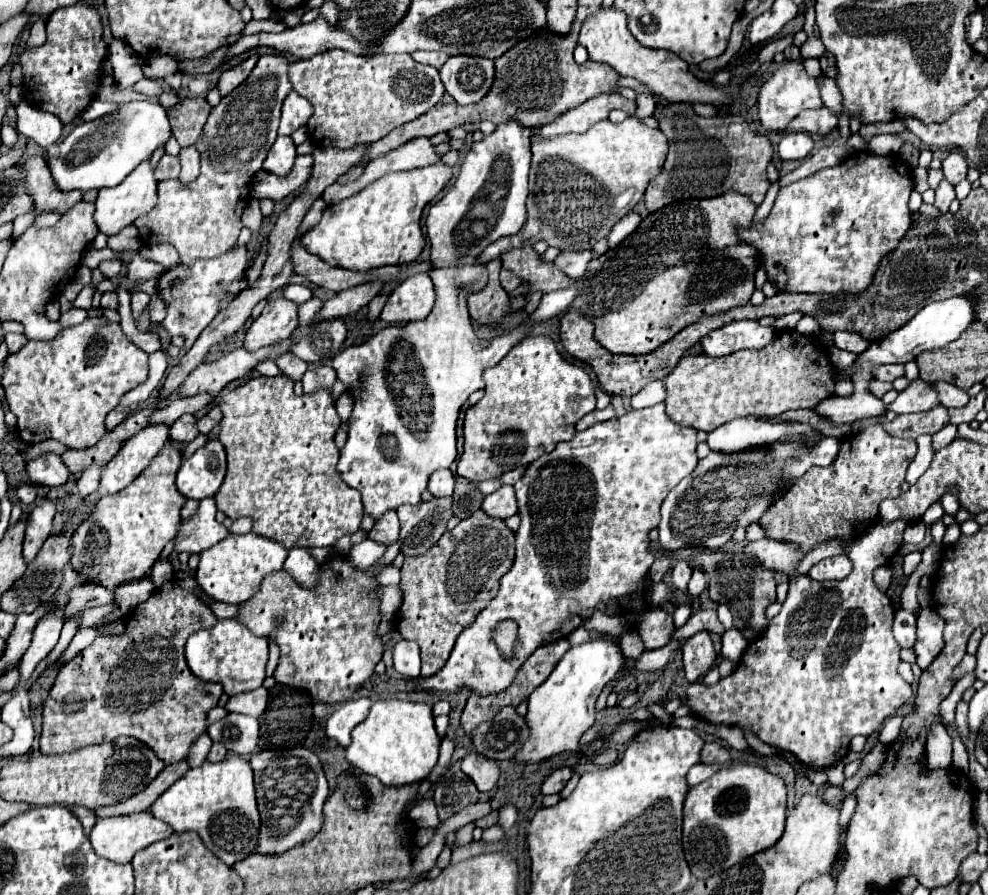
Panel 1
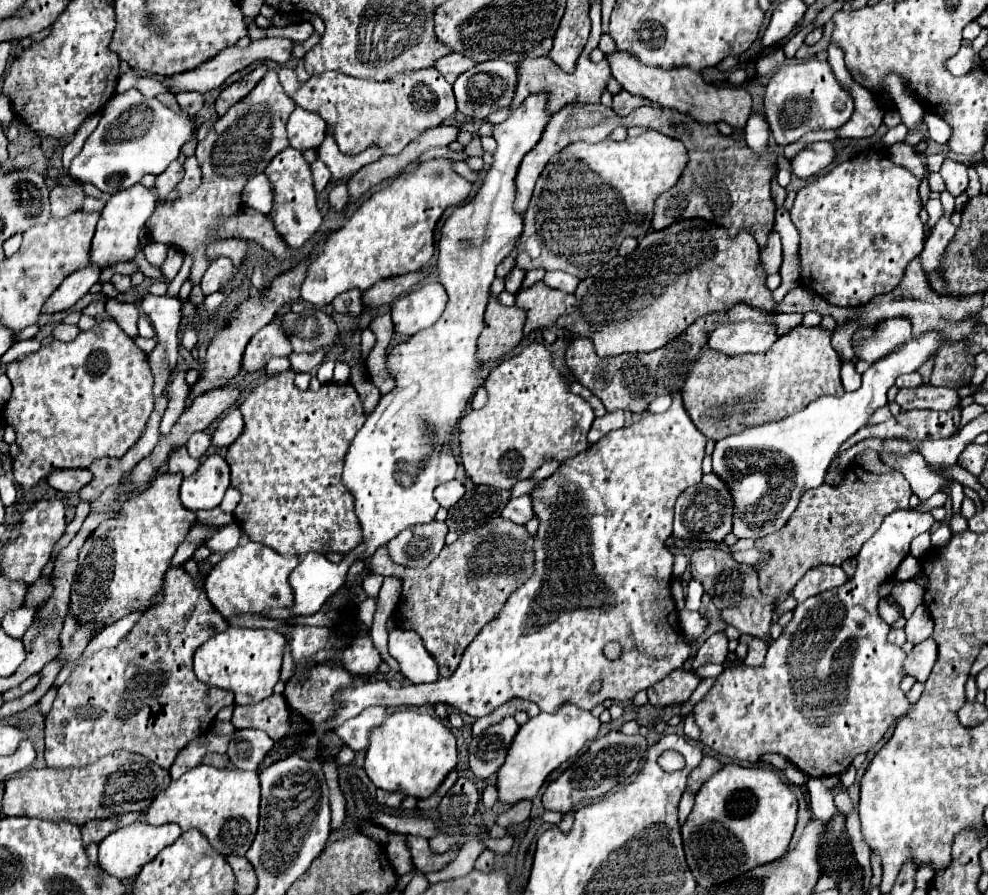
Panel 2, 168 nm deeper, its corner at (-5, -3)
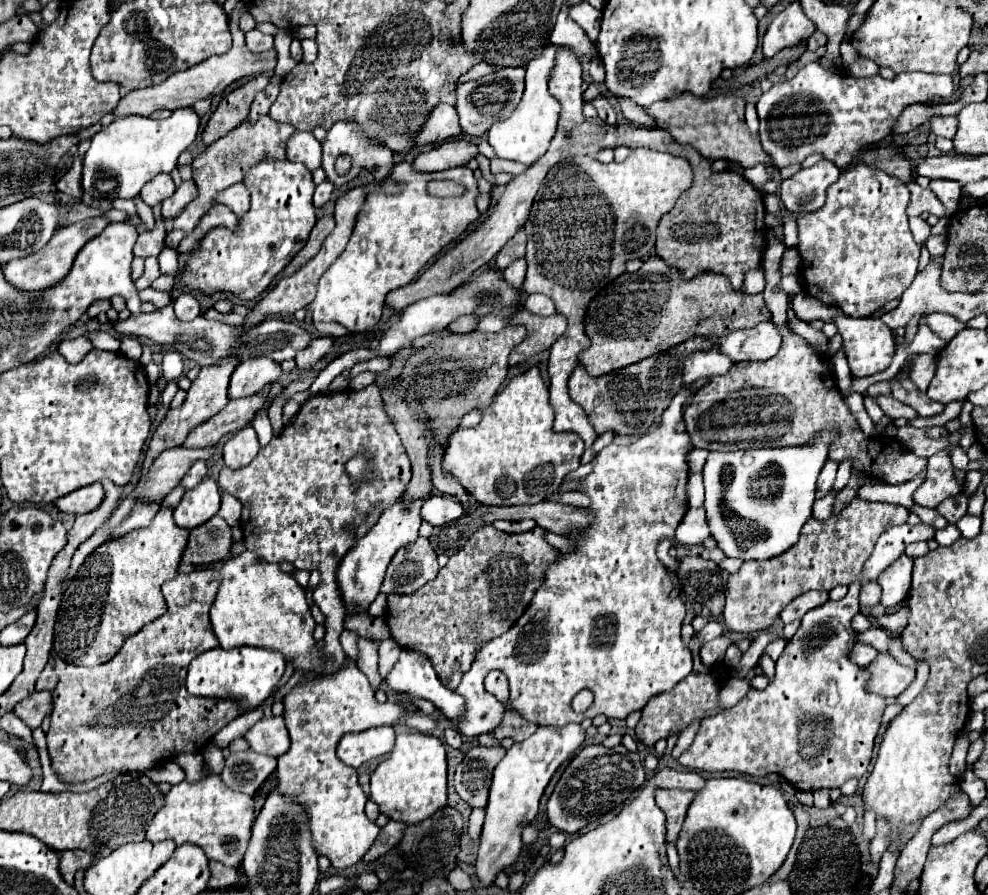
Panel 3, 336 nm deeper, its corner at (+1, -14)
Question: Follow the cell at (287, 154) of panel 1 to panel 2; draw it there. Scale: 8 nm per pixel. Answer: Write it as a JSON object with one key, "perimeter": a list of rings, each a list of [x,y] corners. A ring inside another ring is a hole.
{"perimeter":[[[284,149],[284,153],[278,153],[270,165],[264,169],[268,175],[272,189],[274,189],[274,207],[270,211],[270,219],[276,225],[276,231],[286,239],[292,247],[302,247],[314,233],[318,233],[320,225],[324,223],[324,217],[320,209],[316,207],[316,191],[312,185],[312,173],[310,165],[304,161],[302,153],[298,149]]]}

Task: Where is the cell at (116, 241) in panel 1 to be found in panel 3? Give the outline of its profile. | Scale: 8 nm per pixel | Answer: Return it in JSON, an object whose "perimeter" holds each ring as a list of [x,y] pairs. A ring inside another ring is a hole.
{"perimeter":[[[162,274],[162,276],[158,276],[158,278],[152,282],[152,288],[154,288],[154,290],[162,290],[162,292],[172,292],[174,284],[176,284],[176,278],[174,278],[174,276]]]}

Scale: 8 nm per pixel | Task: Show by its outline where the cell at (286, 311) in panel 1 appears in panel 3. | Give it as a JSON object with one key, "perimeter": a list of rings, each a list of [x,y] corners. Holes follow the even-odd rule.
{"perimeter":[[[248,358],[236,366],[228,386],[228,398],[242,398],[258,394],[264,386],[278,380],[282,374],[280,364],[268,358]]]}

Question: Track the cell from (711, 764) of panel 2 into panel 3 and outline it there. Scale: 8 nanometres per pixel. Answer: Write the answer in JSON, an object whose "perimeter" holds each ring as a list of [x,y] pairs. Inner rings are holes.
{"perimeter":[[[662,788],[656,790],[656,804],[666,814],[666,842],[676,844],[692,798],[694,792],[690,790],[662,790]]]}

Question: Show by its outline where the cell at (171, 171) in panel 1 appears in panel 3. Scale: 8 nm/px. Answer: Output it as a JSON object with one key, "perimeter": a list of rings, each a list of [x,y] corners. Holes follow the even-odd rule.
{"perimeter":[[[158,174],[154,180],[150,180],[142,192],[140,192],[140,198],[148,204],[148,206],[156,206],[160,204],[162,200],[166,200],[168,196],[174,194],[174,182],[168,174]]]}

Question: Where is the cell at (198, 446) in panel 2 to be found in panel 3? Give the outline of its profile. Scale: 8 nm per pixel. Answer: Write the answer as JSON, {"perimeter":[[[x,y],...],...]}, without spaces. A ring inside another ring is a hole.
{"perimeter":[[[198,460],[198,462],[194,462],[194,464],[190,466],[190,472],[182,478],[180,486],[182,486],[184,490],[194,488],[196,484],[200,484],[200,482],[204,480],[204,476],[206,476],[206,464],[204,464],[202,460]]]}

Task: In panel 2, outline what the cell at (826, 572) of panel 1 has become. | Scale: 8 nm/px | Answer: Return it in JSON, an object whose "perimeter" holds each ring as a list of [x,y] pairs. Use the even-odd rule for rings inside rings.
{"perimeter":[[[818,565],[816,569],[810,569],[792,589],[792,595],[796,601],[804,601],[808,597],[818,595],[820,591],[828,591],[834,587],[840,587],[848,581],[848,575],[840,565]]]}

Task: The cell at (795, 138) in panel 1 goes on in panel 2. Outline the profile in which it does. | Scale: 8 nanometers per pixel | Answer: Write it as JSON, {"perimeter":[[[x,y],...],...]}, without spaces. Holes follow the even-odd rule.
{"perimeter":[[[830,143],[806,145],[792,157],[792,173],[798,177],[816,175],[820,169],[828,167],[834,159],[834,147]]]}

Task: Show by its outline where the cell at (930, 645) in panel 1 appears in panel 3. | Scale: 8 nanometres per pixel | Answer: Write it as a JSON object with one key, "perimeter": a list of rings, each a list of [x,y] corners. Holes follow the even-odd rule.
{"perimeter":[[[880,652],[872,664],[866,666],[870,672],[870,680],[866,682],[866,690],[874,692],[878,696],[896,698],[912,680],[914,670],[898,664],[890,654]]]}

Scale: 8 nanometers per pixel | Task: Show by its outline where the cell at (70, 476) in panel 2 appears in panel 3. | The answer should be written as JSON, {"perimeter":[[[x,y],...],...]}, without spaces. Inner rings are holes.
{"perimeter":[[[94,482],[90,486],[70,492],[70,496],[62,496],[60,500],[56,500],[56,508],[66,514],[76,514],[76,516],[86,514],[92,512],[92,508],[98,508],[98,504],[102,504],[102,496],[104,496],[102,484]]]}

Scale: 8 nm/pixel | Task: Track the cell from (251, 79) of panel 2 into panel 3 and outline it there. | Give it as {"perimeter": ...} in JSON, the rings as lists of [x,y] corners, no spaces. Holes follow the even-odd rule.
{"perimeter":[[[256,76],[256,78],[248,80],[244,86],[226,94],[222,98],[222,102],[218,104],[218,108],[214,110],[214,114],[210,116],[210,120],[202,132],[204,144],[210,146],[214,140],[226,136],[230,130],[234,130],[238,124],[242,124],[248,118],[254,96],[260,90],[264,90],[266,84],[268,84],[266,76]]]}

